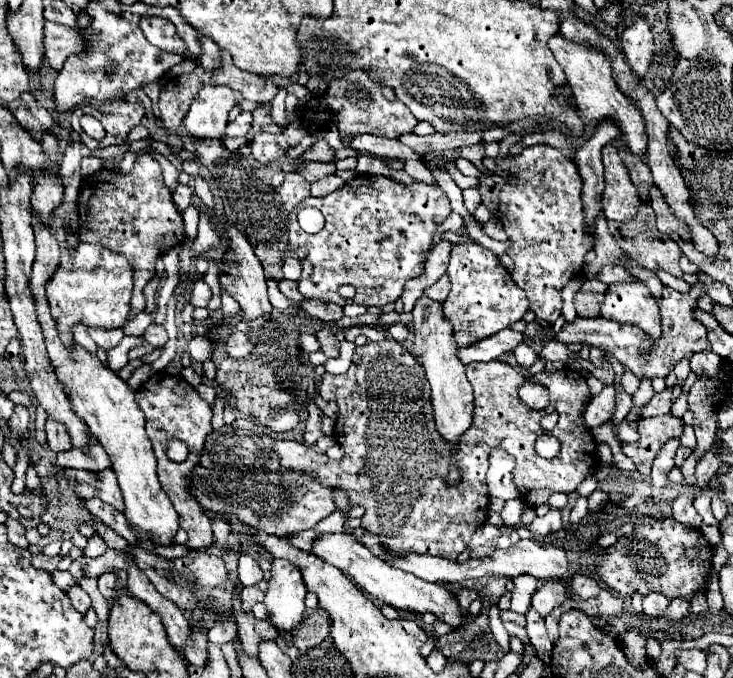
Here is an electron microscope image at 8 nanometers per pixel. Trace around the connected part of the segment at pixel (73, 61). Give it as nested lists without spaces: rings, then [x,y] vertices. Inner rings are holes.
[[[96,1],[90,2],[88,6],[88,16],[92,18],[88,32],[86,34],[86,48],[78,54],[70,54],[64,62],[64,68],[60,70],[56,78],[56,88],[54,88],[54,102],[56,108],[60,108],[60,114],[66,114],[74,106],[80,106],[88,98],[98,98],[98,100],[116,100],[124,92],[132,88],[142,88],[148,82],[156,82],[168,72],[172,66],[180,64],[180,56],[162,52],[160,48],[152,46],[146,36],[140,30],[140,18],[142,16],[160,16],[170,20],[180,38],[188,44],[188,50],[192,58],[196,60],[200,54],[200,42],[196,40],[196,30],[176,12],[176,8],[154,8],[154,6],[145,5],[143,2],[137,2],[133,6],[122,4],[120,12],[114,14],[106,7]]]

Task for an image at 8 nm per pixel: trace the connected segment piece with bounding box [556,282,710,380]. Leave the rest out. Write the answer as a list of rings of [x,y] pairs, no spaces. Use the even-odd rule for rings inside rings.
[[[696,282],[690,292],[680,294],[672,288],[664,288],[662,290],[662,298],[660,298],[660,314],[662,314],[662,336],[658,340],[652,340],[648,334],[644,334],[640,328],[630,326],[630,324],[620,324],[614,320],[580,320],[576,318],[576,322],[566,322],[564,330],[560,334],[556,334],[556,340],[560,342],[588,342],[592,340],[594,348],[600,350],[610,350],[618,362],[622,362],[622,366],[626,370],[630,370],[638,380],[642,378],[664,378],[668,376],[668,372],[672,370],[672,366],[676,366],[676,362],[680,362],[682,358],[692,358],[696,352],[704,352],[710,350],[710,342],[706,338],[706,326],[700,324],[700,320],[694,318],[694,310],[696,300],[706,294],[706,286],[702,282]]]

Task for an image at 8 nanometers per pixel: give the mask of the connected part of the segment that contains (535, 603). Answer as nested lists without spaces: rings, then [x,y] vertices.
[[[548,580],[544,582],[536,594],[532,596],[532,608],[542,614],[548,616],[554,608],[558,608],[562,602],[566,600],[566,590],[560,584],[560,580]]]

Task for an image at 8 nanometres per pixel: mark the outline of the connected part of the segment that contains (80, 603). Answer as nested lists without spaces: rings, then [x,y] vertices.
[[[72,586],[72,588],[68,590],[68,596],[70,596],[74,608],[76,608],[78,612],[86,614],[86,610],[90,608],[90,596],[88,596],[80,586]]]

